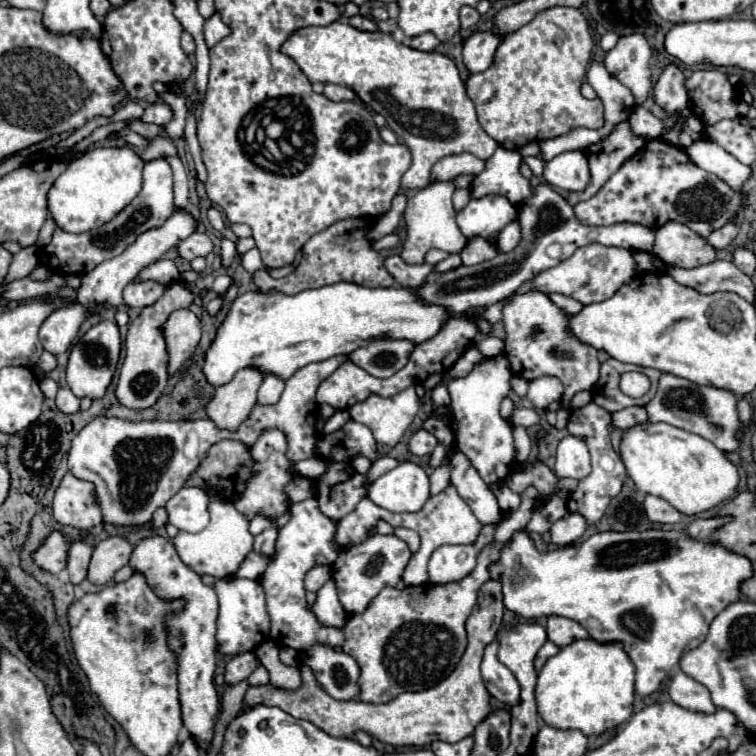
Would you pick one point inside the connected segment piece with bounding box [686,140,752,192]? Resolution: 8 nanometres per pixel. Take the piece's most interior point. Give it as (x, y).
(713, 158)

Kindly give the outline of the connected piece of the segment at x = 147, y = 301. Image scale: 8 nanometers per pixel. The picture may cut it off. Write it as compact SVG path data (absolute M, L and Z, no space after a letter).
M146 280L146 282L132 282L130 286L126 286L124 290L124 302L130 308L144 308L154 304L162 294L164 294L164 286L154 282L154 280Z

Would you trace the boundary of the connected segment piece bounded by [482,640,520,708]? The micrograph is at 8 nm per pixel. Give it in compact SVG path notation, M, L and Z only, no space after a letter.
M494 640L484 650L482 678L484 678L486 690L490 692L490 696L494 696L508 708L514 708L520 704L520 684L518 684L516 676L502 662L498 662L496 652L494 652L496 648L498 648L498 644Z

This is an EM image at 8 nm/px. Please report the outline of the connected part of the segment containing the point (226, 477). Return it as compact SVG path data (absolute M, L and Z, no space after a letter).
M222 440L214 444L206 458L200 462L200 466L190 474L184 486L198 486L202 490L218 490L220 496L228 502L236 502L242 492L246 490L246 482L254 476L254 460L250 454L250 448L244 442L236 440Z

